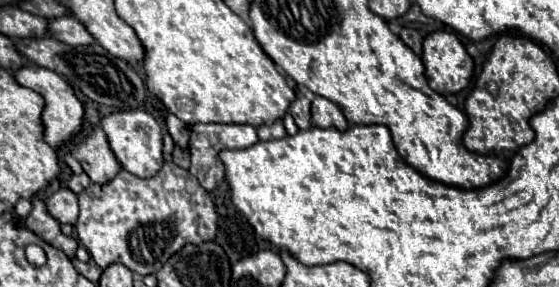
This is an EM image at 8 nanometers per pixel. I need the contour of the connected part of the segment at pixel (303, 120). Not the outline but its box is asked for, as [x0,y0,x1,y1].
[289,90,311,130]

